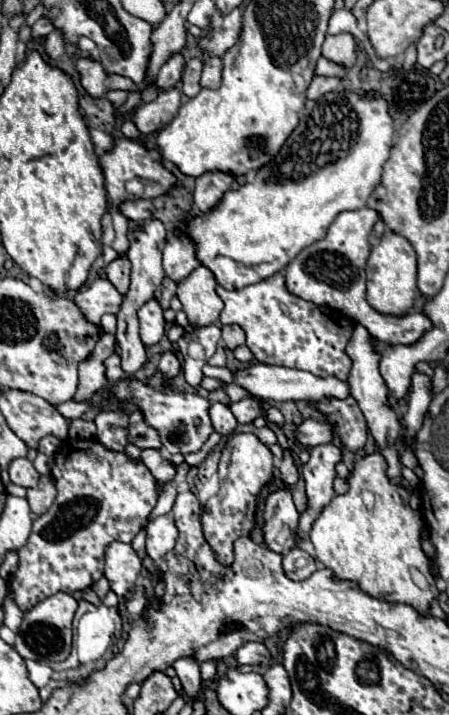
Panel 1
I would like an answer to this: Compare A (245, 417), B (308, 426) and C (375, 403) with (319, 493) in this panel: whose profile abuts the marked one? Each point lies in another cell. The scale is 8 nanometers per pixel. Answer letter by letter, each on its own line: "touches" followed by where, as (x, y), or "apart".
A: apart
B: touches (319, 444)
C: apart

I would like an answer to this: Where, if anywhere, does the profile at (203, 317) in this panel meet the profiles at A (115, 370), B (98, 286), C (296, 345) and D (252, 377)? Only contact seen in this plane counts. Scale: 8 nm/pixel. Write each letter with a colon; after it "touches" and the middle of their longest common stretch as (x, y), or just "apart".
A: apart
B: apart
C: touches (222, 301)
D: apart

